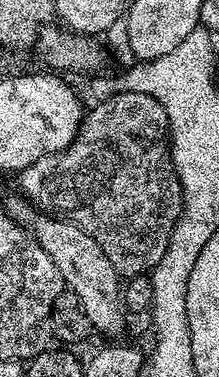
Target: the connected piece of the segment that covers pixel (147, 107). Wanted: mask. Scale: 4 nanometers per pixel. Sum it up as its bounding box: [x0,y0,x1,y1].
[20,92,181,280]

